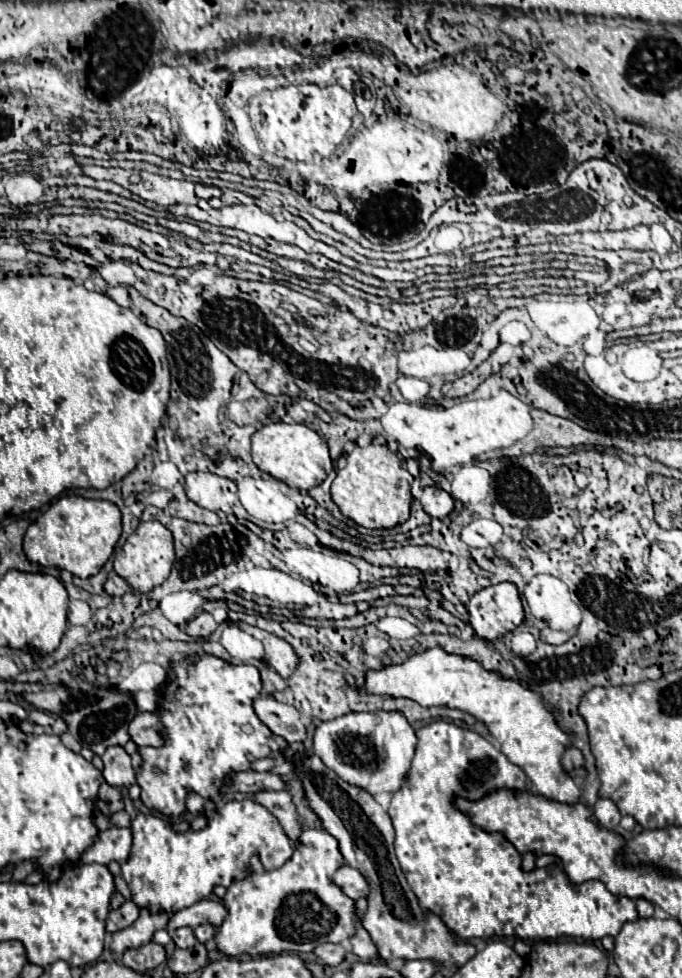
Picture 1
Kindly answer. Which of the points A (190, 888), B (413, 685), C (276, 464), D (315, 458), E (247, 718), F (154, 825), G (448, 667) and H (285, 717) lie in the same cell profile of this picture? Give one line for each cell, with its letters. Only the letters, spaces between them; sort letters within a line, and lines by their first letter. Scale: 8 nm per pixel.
A F
B G
C D
E
H

